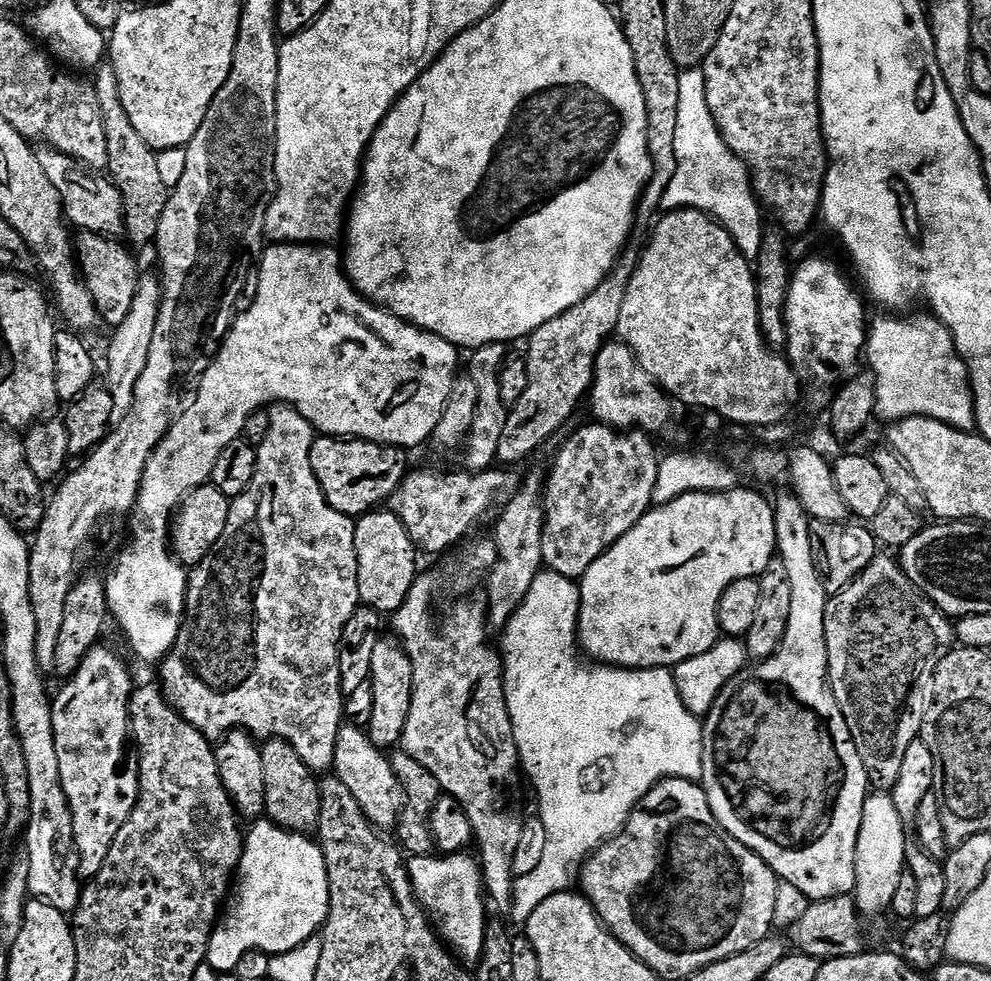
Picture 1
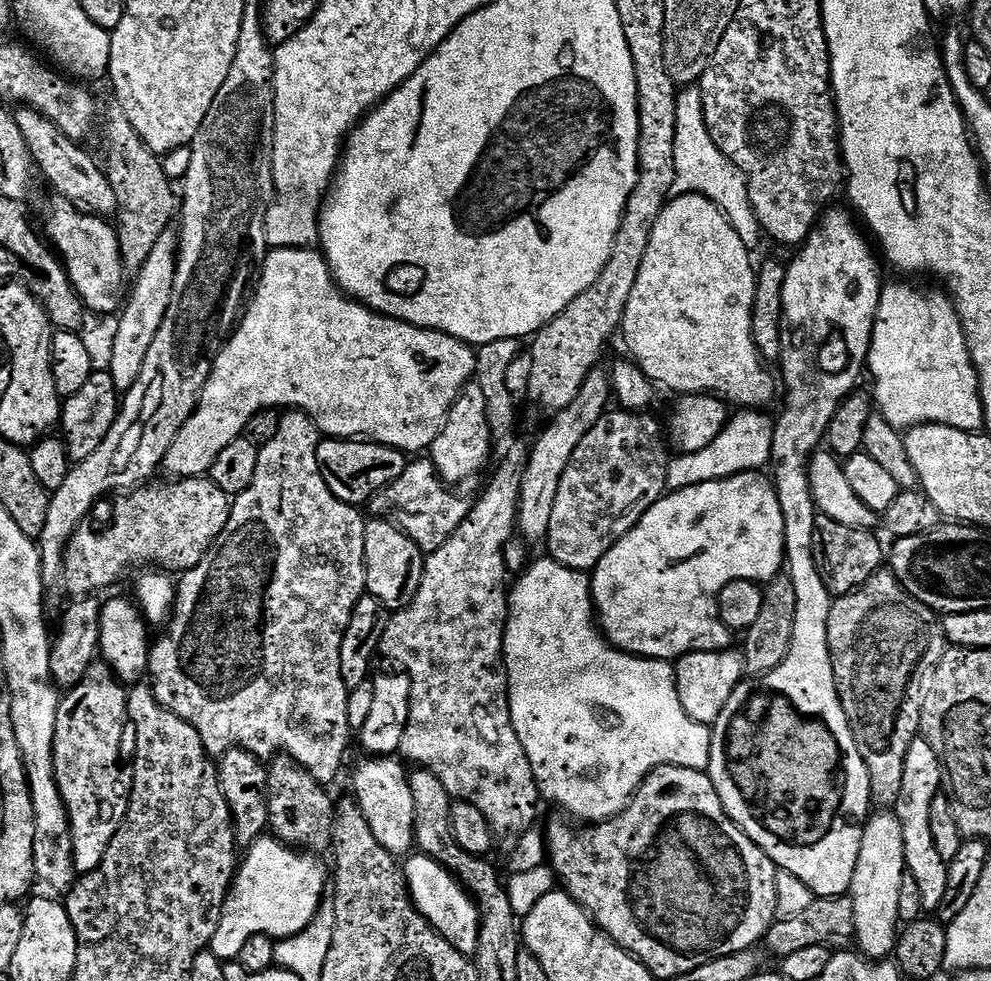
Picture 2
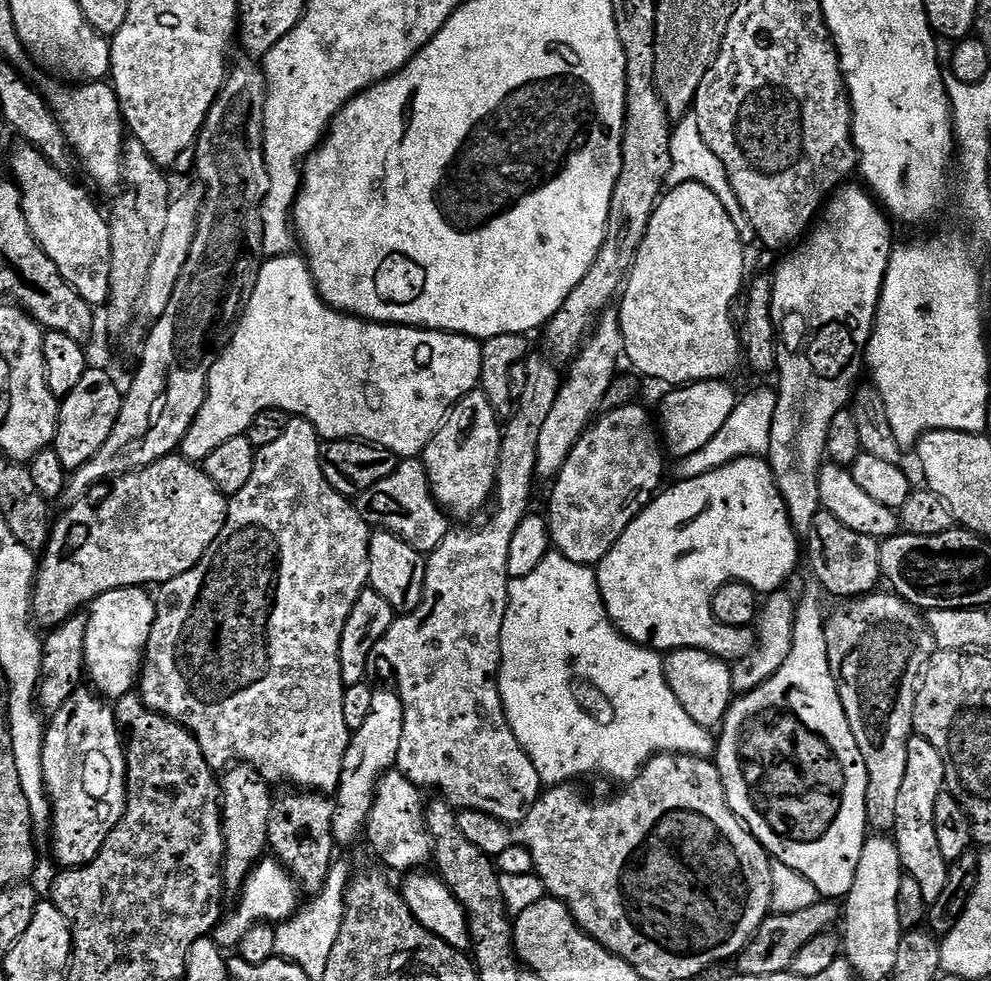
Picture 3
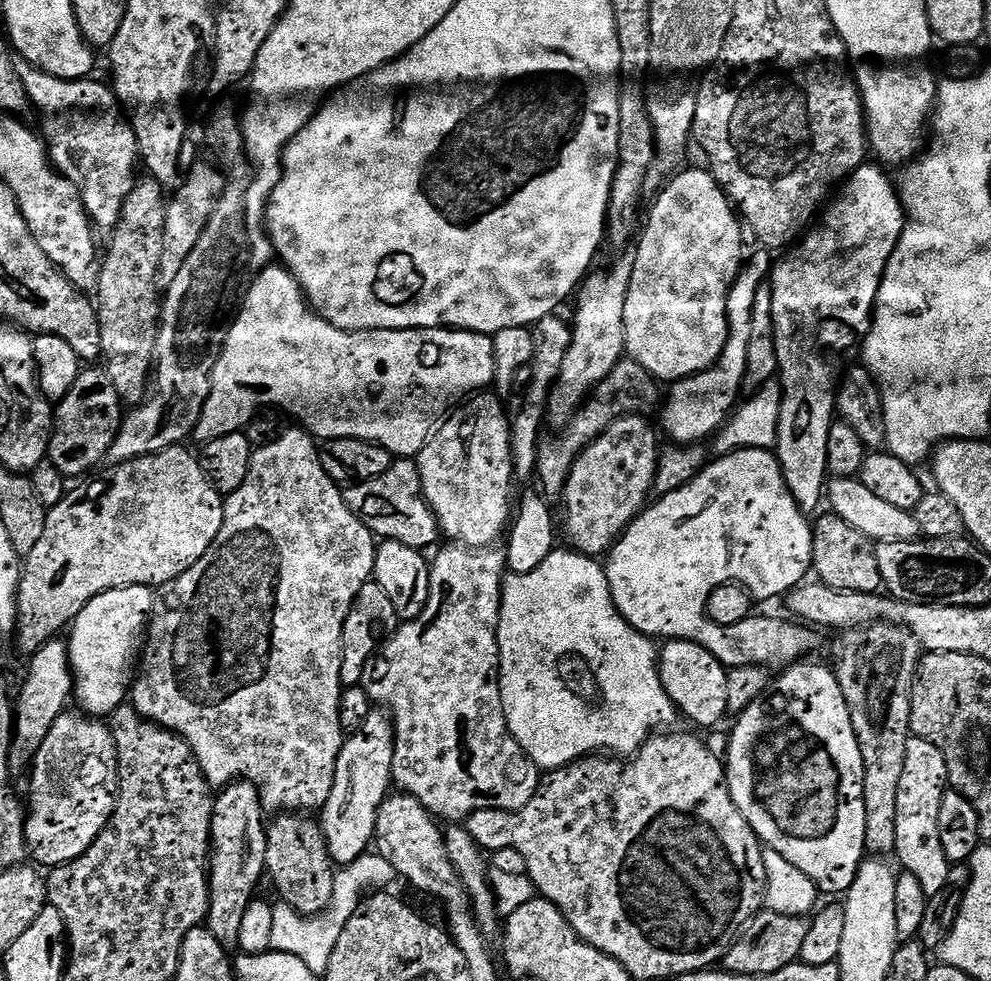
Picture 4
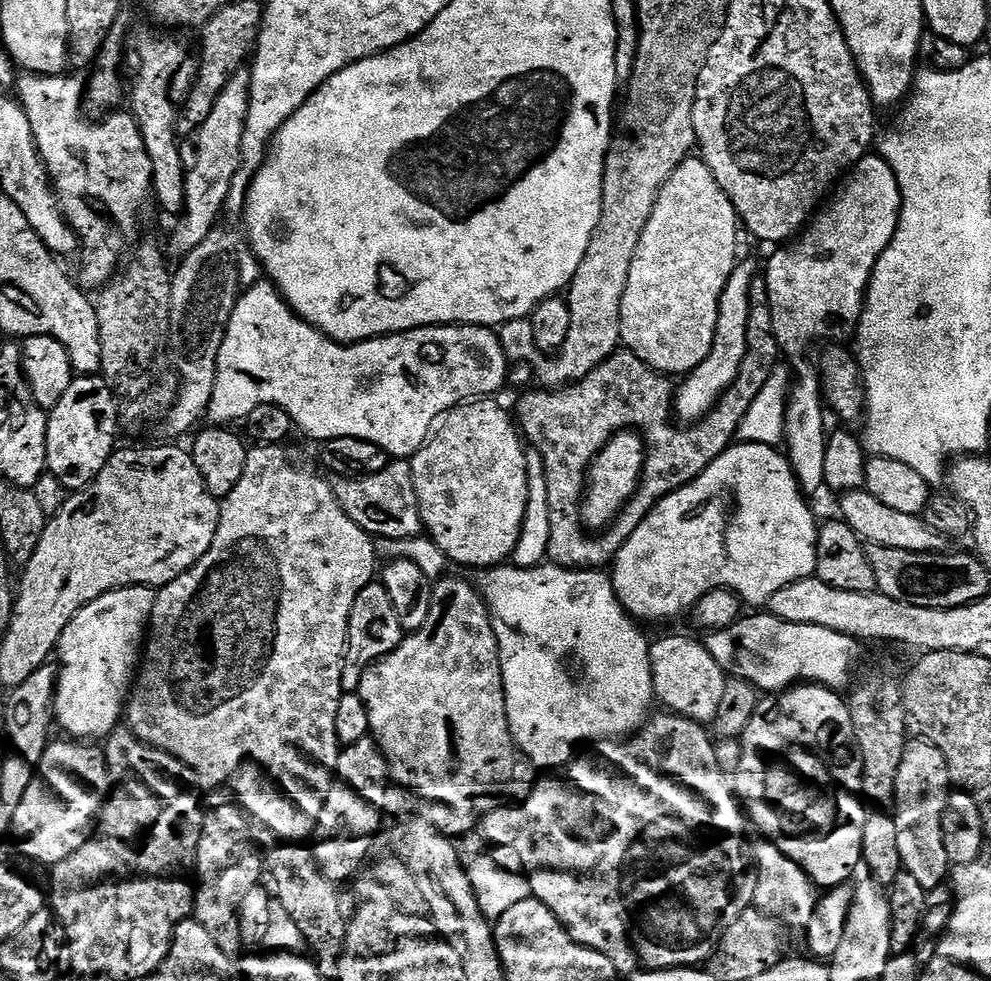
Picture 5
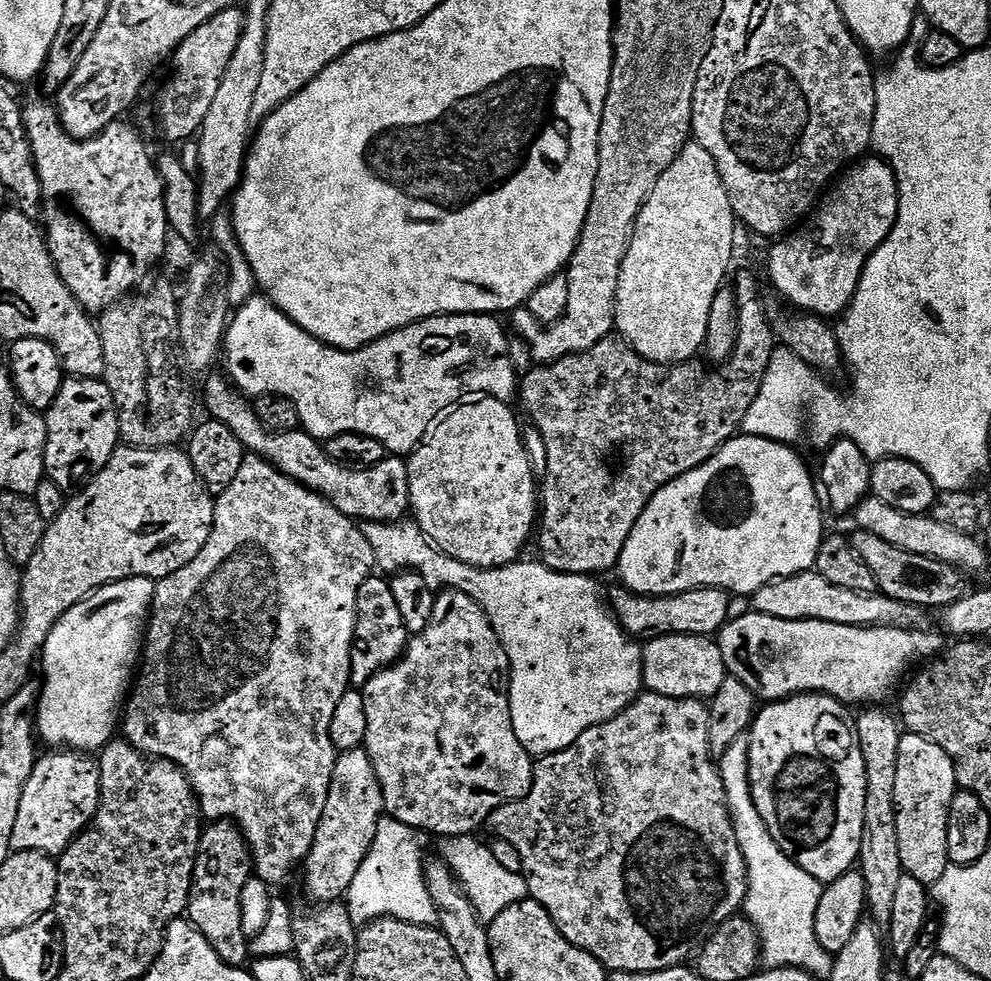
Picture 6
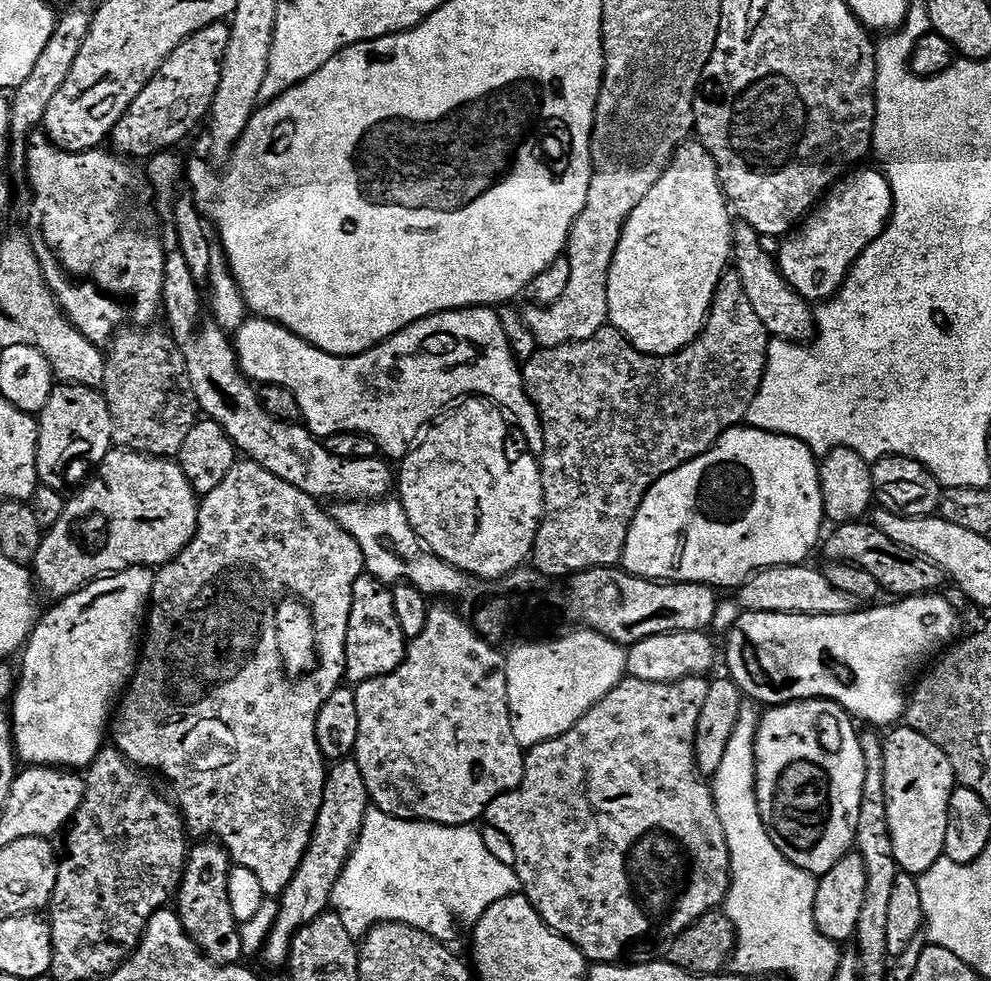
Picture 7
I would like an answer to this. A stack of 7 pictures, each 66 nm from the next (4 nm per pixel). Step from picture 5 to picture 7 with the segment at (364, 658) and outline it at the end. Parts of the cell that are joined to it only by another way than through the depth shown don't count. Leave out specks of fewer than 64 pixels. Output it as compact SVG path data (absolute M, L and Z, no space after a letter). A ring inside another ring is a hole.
M367 574L354 582L354 602L350 606L350 630L346 634L346 680L355 686L394 674L404 665L408 656L409 637L404 635L398 622L398 613L394 610L392 588L376 576Z

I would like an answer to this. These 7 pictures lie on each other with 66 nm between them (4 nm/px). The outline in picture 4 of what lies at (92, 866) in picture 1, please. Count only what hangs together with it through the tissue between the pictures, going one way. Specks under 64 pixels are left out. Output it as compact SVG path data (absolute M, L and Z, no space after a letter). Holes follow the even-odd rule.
M65 710L36 751L31 772L32 793L28 800L26 796L24 822L28 854L51 870L86 854L114 814L120 775L111 727L103 719Z

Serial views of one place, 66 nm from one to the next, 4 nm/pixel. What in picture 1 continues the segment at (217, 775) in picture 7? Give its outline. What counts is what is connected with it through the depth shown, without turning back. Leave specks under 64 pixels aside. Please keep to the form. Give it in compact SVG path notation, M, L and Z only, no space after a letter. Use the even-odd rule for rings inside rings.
M271 405L270 430L259 441L256 452L256 474L244 493L231 501L223 541L211 557L213 560L208 568L208 581L200 592L200 605L196 608L196 625L192 628L192 637L189 638L188 645L187 640L183 645L184 652L169 652L159 668L161 667L160 676L164 679L164 695L201 732L227 734L233 730L247 730L258 738L287 740L296 747L298 754L314 773L322 774L336 763L338 734L346 720L346 693L340 682L340 650L344 643L344 631L354 618L357 608L361 607L362 601L360 567L356 553L356 520L340 512L328 501L320 477L316 475L316 468L312 464L312 447L317 435L312 423L292 405Z

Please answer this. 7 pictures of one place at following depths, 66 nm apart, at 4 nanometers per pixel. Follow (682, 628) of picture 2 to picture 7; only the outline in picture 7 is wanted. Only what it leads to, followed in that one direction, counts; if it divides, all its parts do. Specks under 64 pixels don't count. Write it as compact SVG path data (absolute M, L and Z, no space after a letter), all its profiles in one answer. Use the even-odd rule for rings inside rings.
M737 426L728 429L720 436L715 448L706 454L686 462L678 470L666 474L646 494L634 522L630 526L630 534L626 538L622 567L631 576L640 576L643 580L671 582L673 584L710 584L717 590L723 588L739 589L745 580L763 572L765 568L782 568L785 564L804 564L812 551L817 551L822 540L820 527L826 524L824 503L822 502L822 486L820 485L820 464L818 457L804 445L801 440L789 436L779 436L776 432L758 430L751 426ZM944 594L909 596L892 603L896 604L888 604L885 608L872 606L869 612L853 610L841 616L741 611L736 625L726 636L727 675L749 701L757 700L752 701L757 705L779 706L799 700L833 700L857 721L865 720L868 723L865 725L880 730L891 729L905 719L914 681L941 653L953 647L961 635L960 616Z

